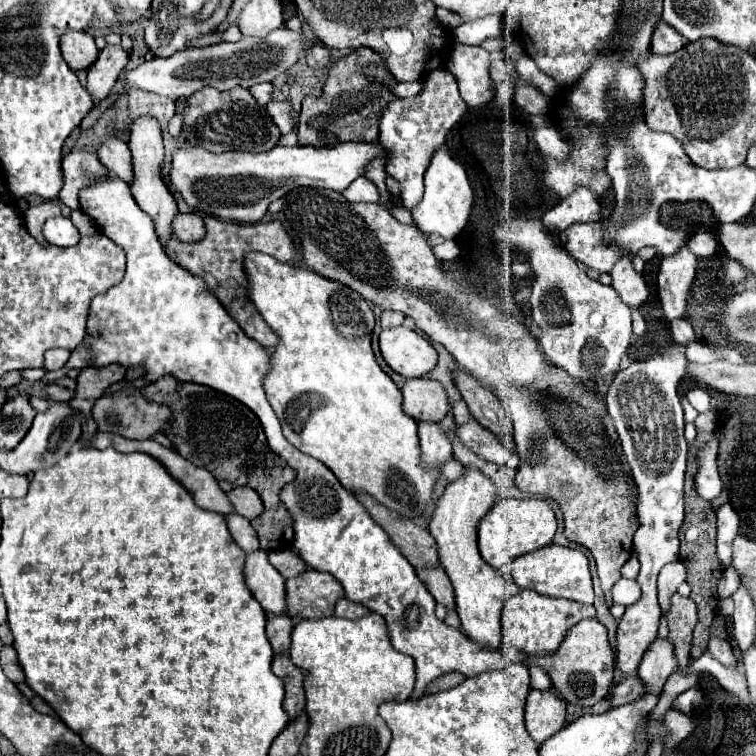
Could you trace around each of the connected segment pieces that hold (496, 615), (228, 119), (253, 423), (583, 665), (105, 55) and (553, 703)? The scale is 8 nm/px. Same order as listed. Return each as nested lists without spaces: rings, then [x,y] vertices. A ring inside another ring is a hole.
[[[465,467],[459,479],[447,483],[441,499],[437,501],[435,513],[429,521],[429,531],[433,529],[433,537],[439,545],[441,565],[455,587],[461,631],[469,639],[481,645],[487,645],[493,651],[499,651],[501,649],[501,611],[507,601],[505,581],[501,573],[489,567],[477,551],[477,523],[489,513],[495,501],[497,501],[497,487],[493,485],[493,481],[485,477],[479,469]]]
[[[235,87],[227,93],[217,89],[203,89],[189,97],[185,97],[187,109],[181,111],[183,115],[183,131],[181,137],[197,147],[207,151],[269,151],[279,145],[281,133],[273,119],[269,119],[267,111],[257,105],[249,89]]]
[[[165,375],[157,379],[155,383],[143,389],[143,395],[149,401],[169,405],[173,409],[173,425],[167,437],[171,439],[175,451],[181,457],[195,463],[197,467],[205,467],[209,473],[215,475],[223,491],[229,491],[227,497],[235,505],[237,515],[249,521],[253,519],[251,525],[259,535],[261,549],[265,551],[291,549],[289,541],[293,539],[293,527],[291,527],[293,523],[291,523],[291,515],[279,501],[279,491],[283,489],[283,485],[295,479],[295,471],[291,471],[289,465],[285,465],[267,447],[267,439],[257,415],[229,395],[223,395],[205,385],[177,381],[173,375]],[[237,485],[249,485],[249,487],[237,487]]]
[[[585,619],[569,629],[561,647],[553,655],[535,657],[535,665],[543,667],[551,677],[557,693],[567,699],[567,703],[593,707],[601,699],[607,697],[613,685],[613,669],[615,669],[615,653],[607,641],[607,629],[597,619]]]
[[[107,45],[99,53],[99,59],[87,71],[87,91],[91,95],[93,107],[97,107],[103,99],[109,97],[127,61],[129,61],[129,53],[121,45]]]
[[[531,689],[525,705],[525,725],[529,735],[543,743],[565,727],[565,701],[557,693]]]

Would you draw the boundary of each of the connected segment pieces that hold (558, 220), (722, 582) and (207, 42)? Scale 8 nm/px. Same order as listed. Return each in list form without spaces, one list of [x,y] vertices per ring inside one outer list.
[[[581,185],[557,207],[549,209],[543,217],[543,225],[555,233],[567,229],[573,223],[597,223],[597,221],[601,221],[601,201],[591,189]]]
[[[727,567],[727,569],[723,571],[723,575],[721,575],[721,579],[719,579],[719,585],[717,585],[719,597],[721,597],[721,599],[731,597],[731,595],[737,591],[739,583],[741,583],[741,581],[739,581],[739,575],[737,575],[731,567]]]
[[[213,32],[211,34],[205,35],[200,39],[193,40],[188,46],[191,47],[206,47],[214,45],[221,42],[221,34],[219,32]]]

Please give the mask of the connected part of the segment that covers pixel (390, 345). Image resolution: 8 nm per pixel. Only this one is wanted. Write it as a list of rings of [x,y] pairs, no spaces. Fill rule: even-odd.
[[[403,325],[383,329],[379,335],[379,347],[387,365],[405,379],[425,377],[437,363],[437,351],[431,343]]]

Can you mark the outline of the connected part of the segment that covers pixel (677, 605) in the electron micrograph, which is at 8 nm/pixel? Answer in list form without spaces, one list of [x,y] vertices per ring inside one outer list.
[[[679,593],[671,595],[671,607],[667,611],[669,623],[669,641],[675,647],[675,657],[679,661],[679,669],[687,669],[691,663],[691,639],[697,623],[697,607],[689,597],[681,597]]]

